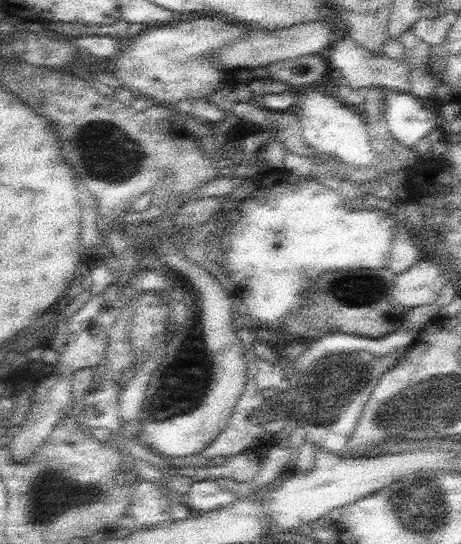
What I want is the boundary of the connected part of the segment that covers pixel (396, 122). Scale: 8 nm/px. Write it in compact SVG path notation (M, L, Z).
M410 92L387 95L385 114L390 133L401 145L413 150L418 141L435 129L445 130L442 117L422 105Z

